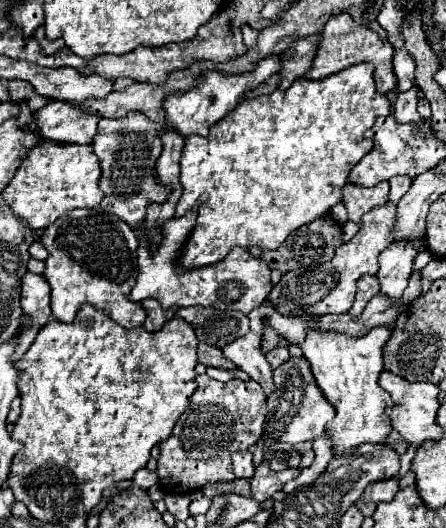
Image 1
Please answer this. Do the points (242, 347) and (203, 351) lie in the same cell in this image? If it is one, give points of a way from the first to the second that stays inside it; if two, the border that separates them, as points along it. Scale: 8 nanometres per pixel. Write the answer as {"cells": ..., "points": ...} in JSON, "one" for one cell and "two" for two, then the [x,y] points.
{"cells":"two","points":[[221,349],[221,351],[224,353],[224,356],[229,361],[232,361],[237,367]]}

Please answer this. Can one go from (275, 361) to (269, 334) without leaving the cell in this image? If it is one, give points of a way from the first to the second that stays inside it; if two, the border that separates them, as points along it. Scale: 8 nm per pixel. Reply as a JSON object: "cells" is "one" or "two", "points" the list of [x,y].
{"cells":"two","points":[[266,355],[268,354],[268,352],[274,350],[274,348],[279,348],[280,346],[287,346]]}

